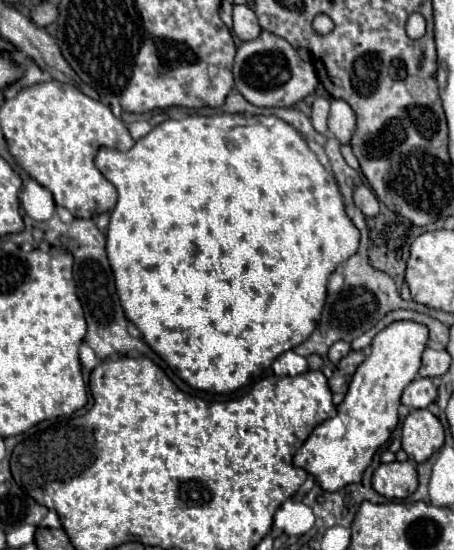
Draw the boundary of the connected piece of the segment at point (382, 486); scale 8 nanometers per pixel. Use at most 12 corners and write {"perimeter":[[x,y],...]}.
{"perimeter":[[411,461],[383,463],[373,489],[387,499],[405,499],[417,489]]}

